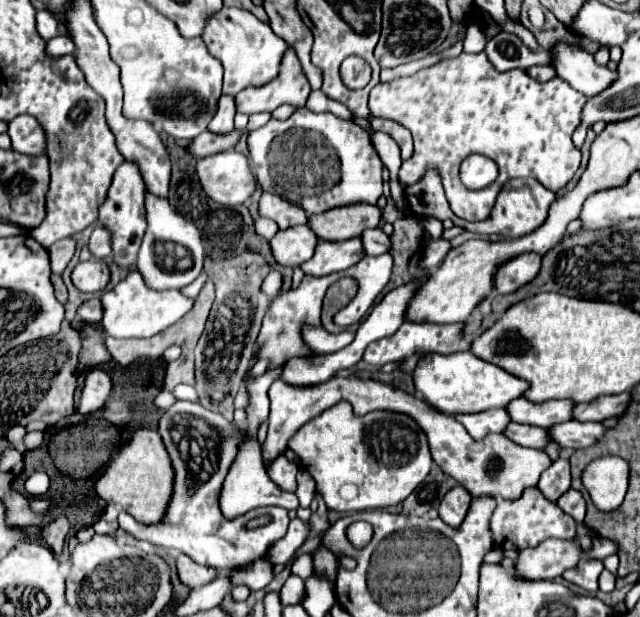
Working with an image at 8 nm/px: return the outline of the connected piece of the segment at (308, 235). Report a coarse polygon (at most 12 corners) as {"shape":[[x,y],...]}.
{"shape":[[309,224],[279,230],[271,250],[281,266],[297,268],[317,246]]}

